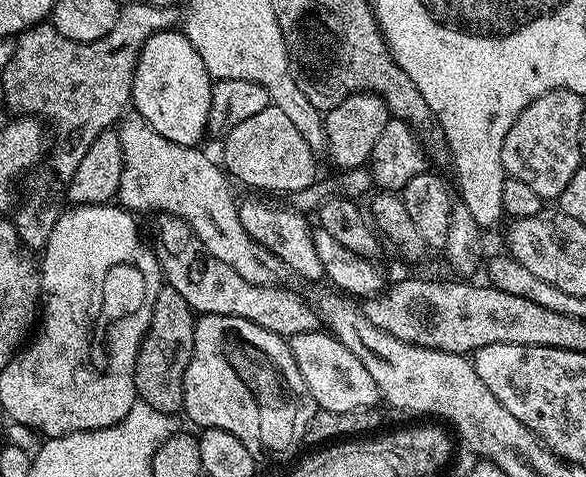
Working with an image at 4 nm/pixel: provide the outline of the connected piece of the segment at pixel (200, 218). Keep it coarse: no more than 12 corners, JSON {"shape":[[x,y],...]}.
{"shape":[[135,113],[118,130],[119,206],[185,219],[254,285],[289,278],[242,229],[233,184],[199,146]]}

